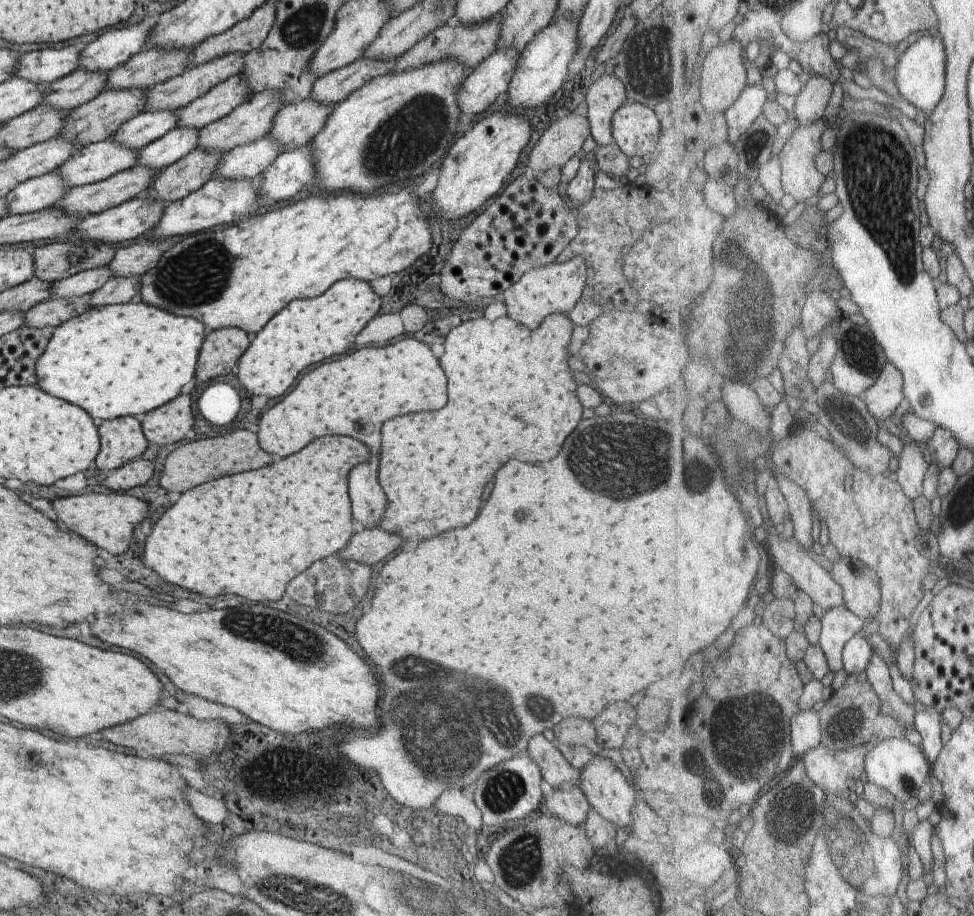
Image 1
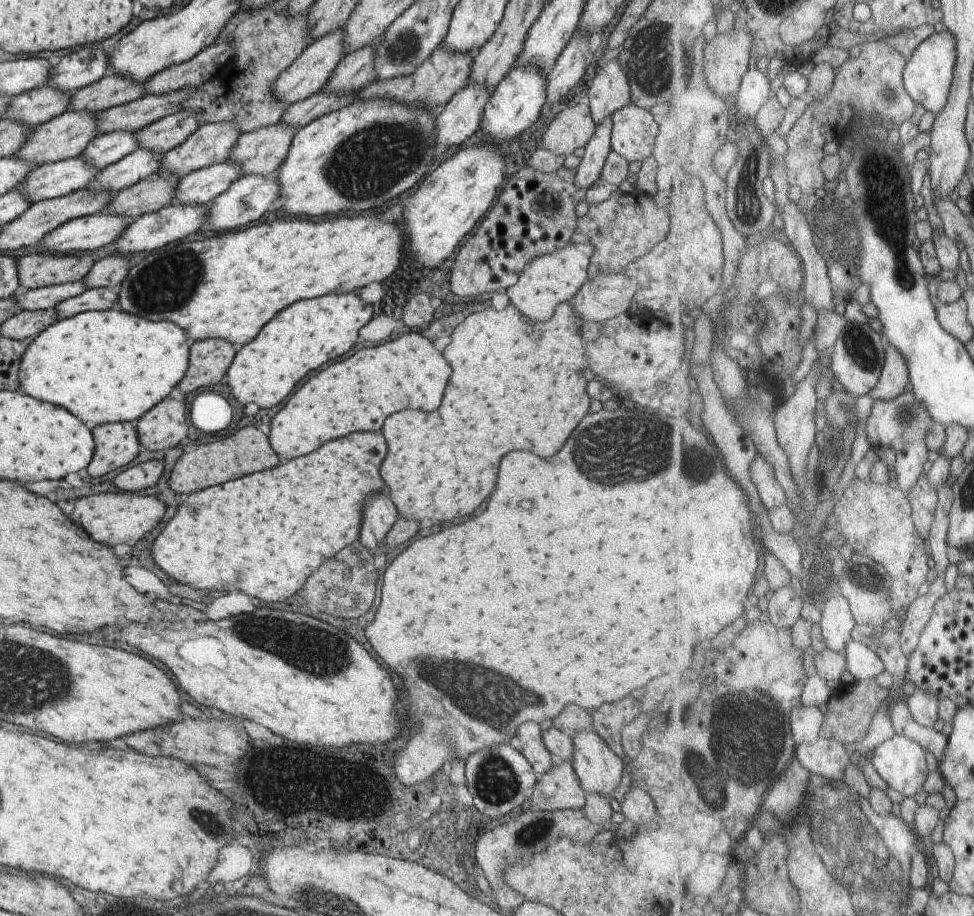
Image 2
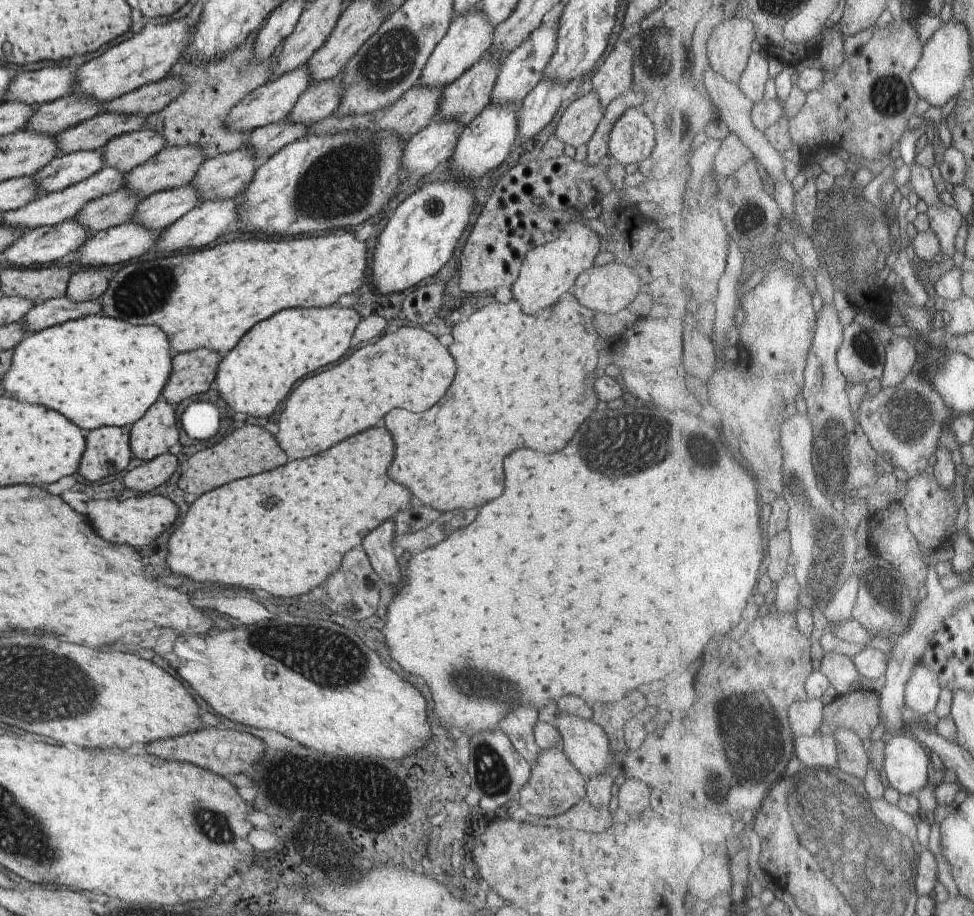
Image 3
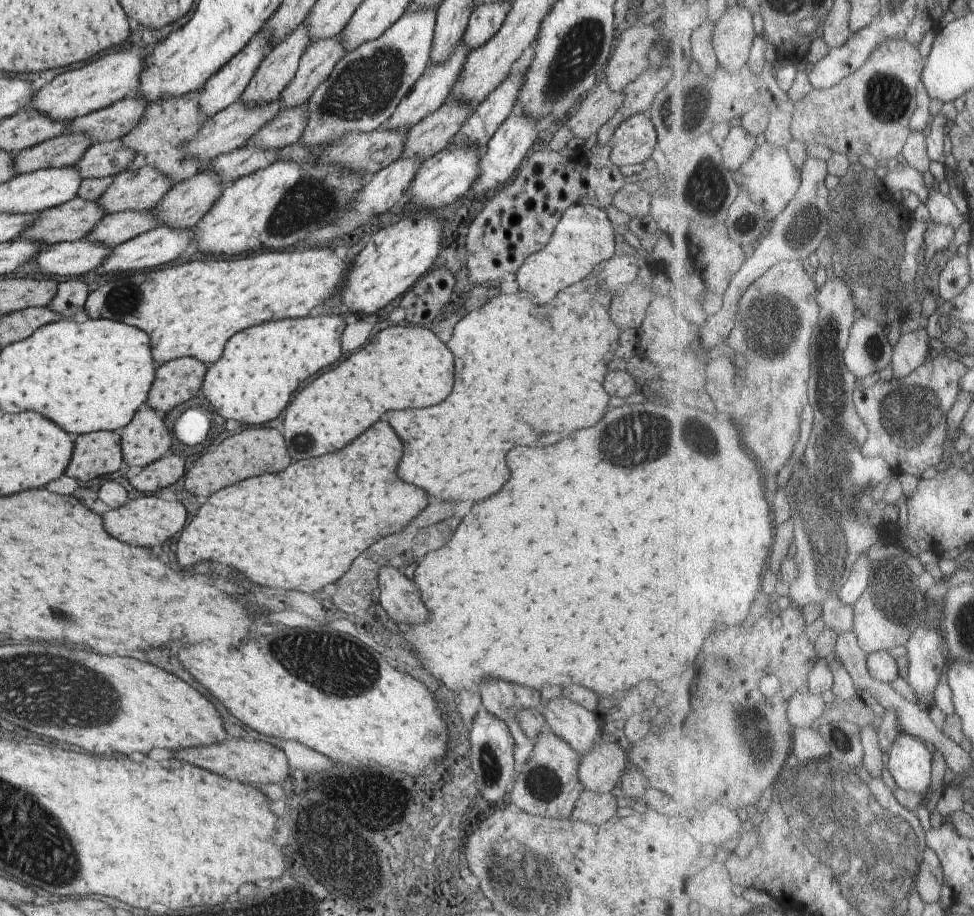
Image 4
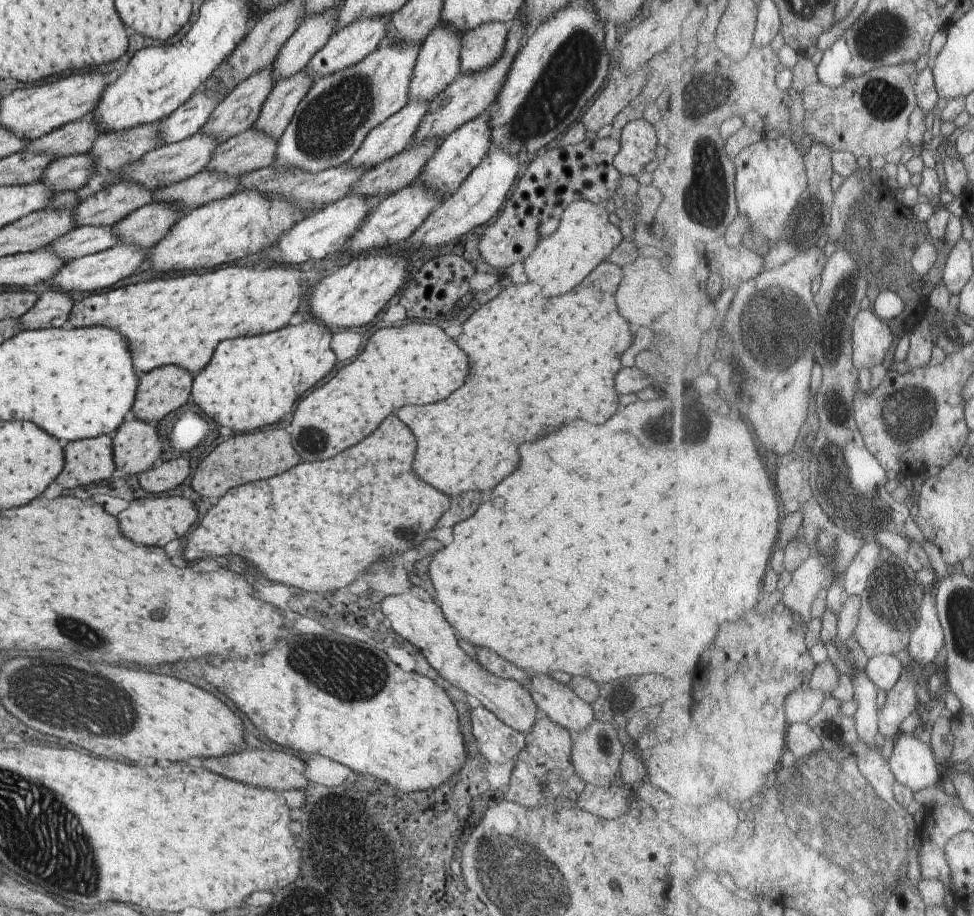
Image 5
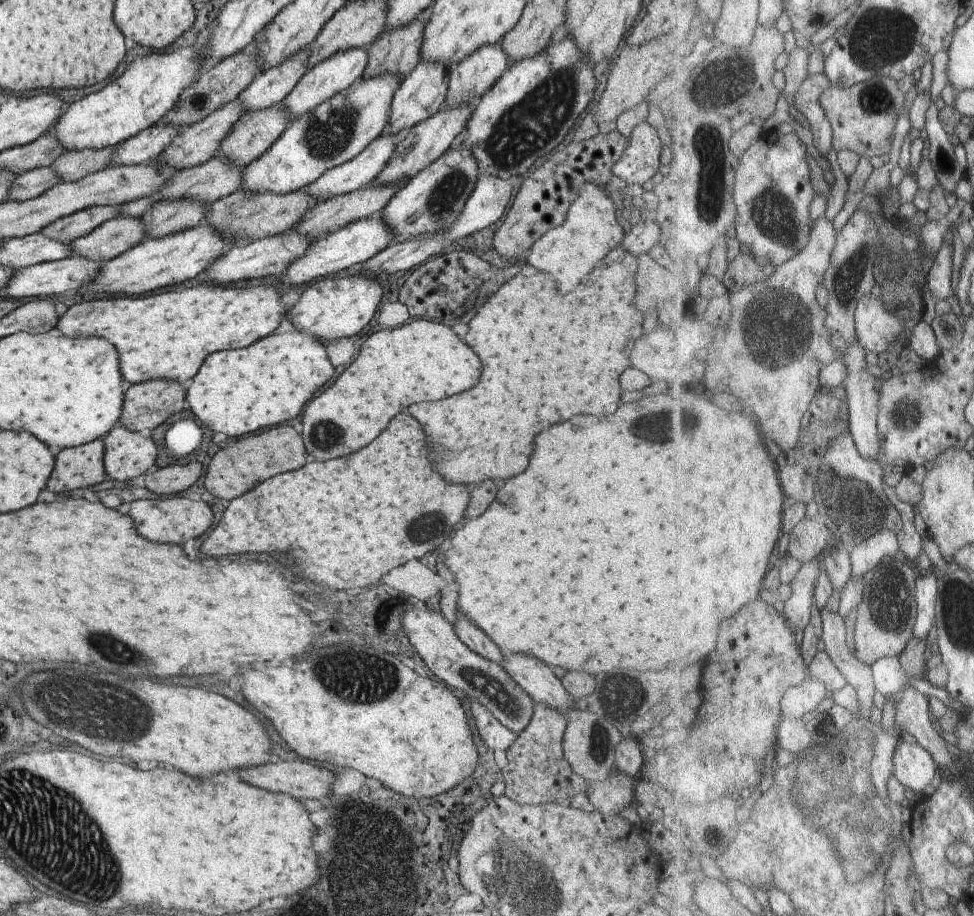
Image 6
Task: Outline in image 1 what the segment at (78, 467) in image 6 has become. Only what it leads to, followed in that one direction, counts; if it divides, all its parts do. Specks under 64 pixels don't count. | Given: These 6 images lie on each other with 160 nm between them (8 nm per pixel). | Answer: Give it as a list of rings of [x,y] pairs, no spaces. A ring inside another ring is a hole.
[[[126,416],[97,424],[100,447],[94,462],[100,472],[119,468],[122,464],[137,458],[149,443],[143,436],[139,418]]]

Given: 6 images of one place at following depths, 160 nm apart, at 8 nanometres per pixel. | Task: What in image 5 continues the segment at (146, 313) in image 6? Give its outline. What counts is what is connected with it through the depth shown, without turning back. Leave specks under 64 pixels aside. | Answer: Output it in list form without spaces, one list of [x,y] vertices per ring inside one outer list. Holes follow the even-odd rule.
[[[258,264],[252,268],[221,266],[211,271],[183,272],[177,276],[171,276],[171,278],[155,278],[155,280],[149,280],[149,282],[139,282],[134,285],[122,286],[114,290],[107,290],[107,292],[97,292],[97,294],[85,296],[85,298],[81,298],[79,302],[72,304],[67,320],[69,320],[69,324],[74,326],[75,329],[79,327],[105,327],[121,334],[123,338],[126,338],[126,344],[129,345],[128,349],[131,355],[133,368],[136,372],[146,373],[157,367],[175,365],[188,373],[197,374],[207,362],[209,362],[213,349],[218,342],[224,341],[225,339],[257,336],[276,331],[287,325],[293,312],[296,312],[297,305],[301,298],[301,288],[299,287],[299,273],[301,269],[303,269],[303,266],[293,267],[291,265],[279,264],[269,264],[267,266]]]

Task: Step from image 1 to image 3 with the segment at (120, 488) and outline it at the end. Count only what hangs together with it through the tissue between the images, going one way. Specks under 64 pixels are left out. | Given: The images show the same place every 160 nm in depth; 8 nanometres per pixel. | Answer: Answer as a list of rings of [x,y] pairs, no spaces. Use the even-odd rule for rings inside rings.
[[[167,452],[151,460],[142,461],[139,466],[129,470],[123,476],[122,482],[131,490],[147,493],[165,484],[175,472],[175,468],[177,468],[175,454]]]

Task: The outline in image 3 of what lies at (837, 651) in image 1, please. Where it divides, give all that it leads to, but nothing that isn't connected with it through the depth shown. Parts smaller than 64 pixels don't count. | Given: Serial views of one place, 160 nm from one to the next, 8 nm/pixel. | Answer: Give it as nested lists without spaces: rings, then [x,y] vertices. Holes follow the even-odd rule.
[[[853,574],[845,581],[825,610],[831,623],[837,624],[847,619],[853,619],[851,616],[857,606],[861,587],[861,580],[857,574]]]

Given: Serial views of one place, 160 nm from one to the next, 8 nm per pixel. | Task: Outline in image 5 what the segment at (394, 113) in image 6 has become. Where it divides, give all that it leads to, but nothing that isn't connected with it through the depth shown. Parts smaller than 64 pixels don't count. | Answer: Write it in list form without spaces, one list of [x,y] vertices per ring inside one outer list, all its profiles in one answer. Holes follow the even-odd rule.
[[[437,24],[433,30],[422,40],[415,64],[409,79],[407,102],[427,103],[434,96],[442,93],[451,84],[459,72],[460,39],[457,32]]]

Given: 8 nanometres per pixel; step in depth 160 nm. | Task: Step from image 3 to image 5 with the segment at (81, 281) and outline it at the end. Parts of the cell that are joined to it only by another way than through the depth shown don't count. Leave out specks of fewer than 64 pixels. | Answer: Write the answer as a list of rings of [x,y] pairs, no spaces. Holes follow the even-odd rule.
[[[57,290],[41,293],[33,306],[16,318],[19,330],[59,328],[72,307],[70,294]]]

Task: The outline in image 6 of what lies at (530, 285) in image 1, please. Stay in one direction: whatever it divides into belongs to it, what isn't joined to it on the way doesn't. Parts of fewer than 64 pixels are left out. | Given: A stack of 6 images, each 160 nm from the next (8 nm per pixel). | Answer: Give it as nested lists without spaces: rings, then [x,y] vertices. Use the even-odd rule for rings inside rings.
[[[585,183],[569,206],[565,220],[559,226],[547,230],[530,246],[529,264],[541,272],[549,272],[555,278],[561,294],[573,290],[581,278],[587,276],[609,250],[622,240],[624,232],[615,221],[615,202],[604,187]]]

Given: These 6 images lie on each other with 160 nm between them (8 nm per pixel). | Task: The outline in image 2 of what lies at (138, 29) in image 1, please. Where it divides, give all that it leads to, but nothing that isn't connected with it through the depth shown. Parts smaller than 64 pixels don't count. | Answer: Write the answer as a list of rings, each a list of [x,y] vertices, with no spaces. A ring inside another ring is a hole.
[[[84,47],[65,54],[48,70],[45,86],[70,94],[94,83],[106,74],[108,54],[109,51]]]

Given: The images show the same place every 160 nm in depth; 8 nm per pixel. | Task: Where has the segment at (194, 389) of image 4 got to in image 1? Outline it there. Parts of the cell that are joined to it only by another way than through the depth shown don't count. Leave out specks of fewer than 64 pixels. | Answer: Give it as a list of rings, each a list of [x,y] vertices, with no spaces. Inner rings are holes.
[[[235,327],[206,332],[198,350],[193,380],[195,384],[215,376],[234,373],[237,359],[247,348],[251,336]]]

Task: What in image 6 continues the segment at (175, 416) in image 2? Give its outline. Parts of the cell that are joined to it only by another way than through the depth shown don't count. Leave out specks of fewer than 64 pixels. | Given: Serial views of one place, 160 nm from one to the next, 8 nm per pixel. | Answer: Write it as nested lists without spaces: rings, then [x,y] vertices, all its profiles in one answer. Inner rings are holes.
[[[117,424],[101,438],[104,448],[102,463],[107,478],[131,481],[154,464],[155,446],[147,434],[127,430]]]

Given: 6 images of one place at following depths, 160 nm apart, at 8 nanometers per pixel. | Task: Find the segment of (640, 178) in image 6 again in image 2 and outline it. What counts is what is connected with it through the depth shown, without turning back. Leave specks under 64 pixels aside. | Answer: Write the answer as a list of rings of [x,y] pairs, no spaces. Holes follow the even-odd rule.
[[[633,104],[623,105],[612,115],[610,150],[622,156],[625,162],[643,162],[655,148],[657,118],[653,111]]]

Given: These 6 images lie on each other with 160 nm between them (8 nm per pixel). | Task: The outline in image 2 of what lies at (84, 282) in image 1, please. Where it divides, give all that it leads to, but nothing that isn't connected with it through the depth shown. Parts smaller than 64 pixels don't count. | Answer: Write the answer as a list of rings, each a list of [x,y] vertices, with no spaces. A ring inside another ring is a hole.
[[[81,281],[41,287],[38,289],[21,289],[13,294],[16,308],[19,311],[36,311],[53,309],[55,303],[77,296],[85,290]]]

